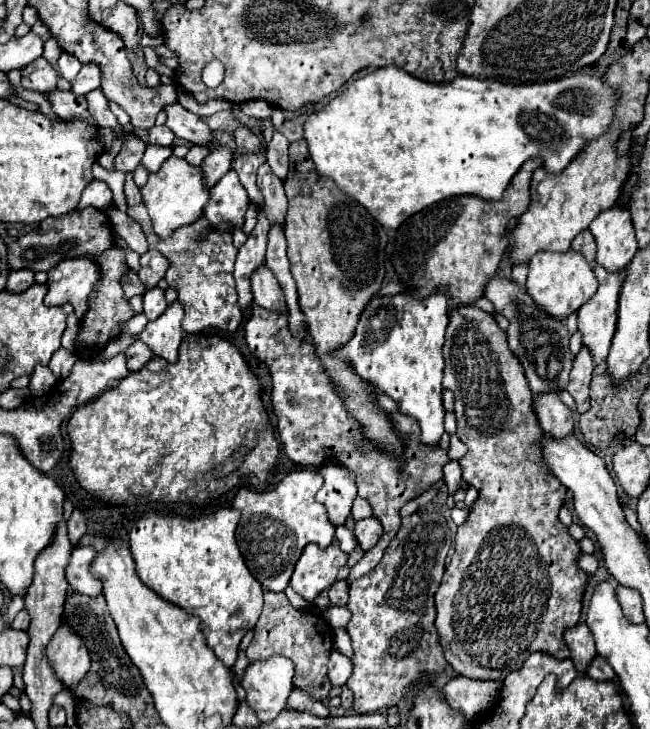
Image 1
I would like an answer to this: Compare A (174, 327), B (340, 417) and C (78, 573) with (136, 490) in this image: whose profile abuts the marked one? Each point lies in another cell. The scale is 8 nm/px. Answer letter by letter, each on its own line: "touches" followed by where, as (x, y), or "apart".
A: touches (177, 357)
B: touches (278, 440)
C: apart

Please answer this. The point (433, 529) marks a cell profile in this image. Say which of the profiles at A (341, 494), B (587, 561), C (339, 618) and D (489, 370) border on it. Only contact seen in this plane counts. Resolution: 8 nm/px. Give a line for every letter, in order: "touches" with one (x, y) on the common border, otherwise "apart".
A: apart
B: apart
C: touches (350, 615)
D: touches (436, 616)

